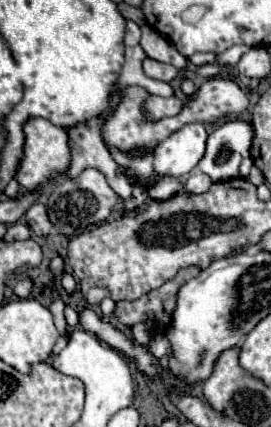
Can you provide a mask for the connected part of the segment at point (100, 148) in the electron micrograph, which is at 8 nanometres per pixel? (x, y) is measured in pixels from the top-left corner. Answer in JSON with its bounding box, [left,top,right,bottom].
[68,119,132,199]

